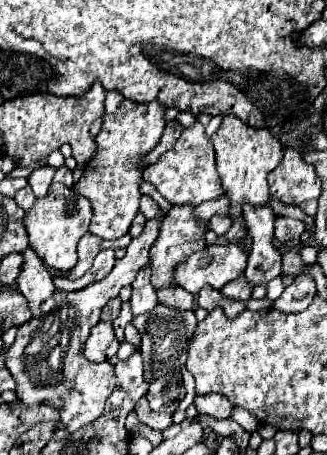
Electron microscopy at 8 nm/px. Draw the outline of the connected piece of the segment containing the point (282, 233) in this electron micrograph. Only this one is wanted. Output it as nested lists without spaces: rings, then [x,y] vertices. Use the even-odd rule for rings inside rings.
[[[276,216],[274,218],[274,236],[276,242],[284,248],[294,248],[300,242],[300,234],[304,232],[304,222],[288,218],[288,216]]]

